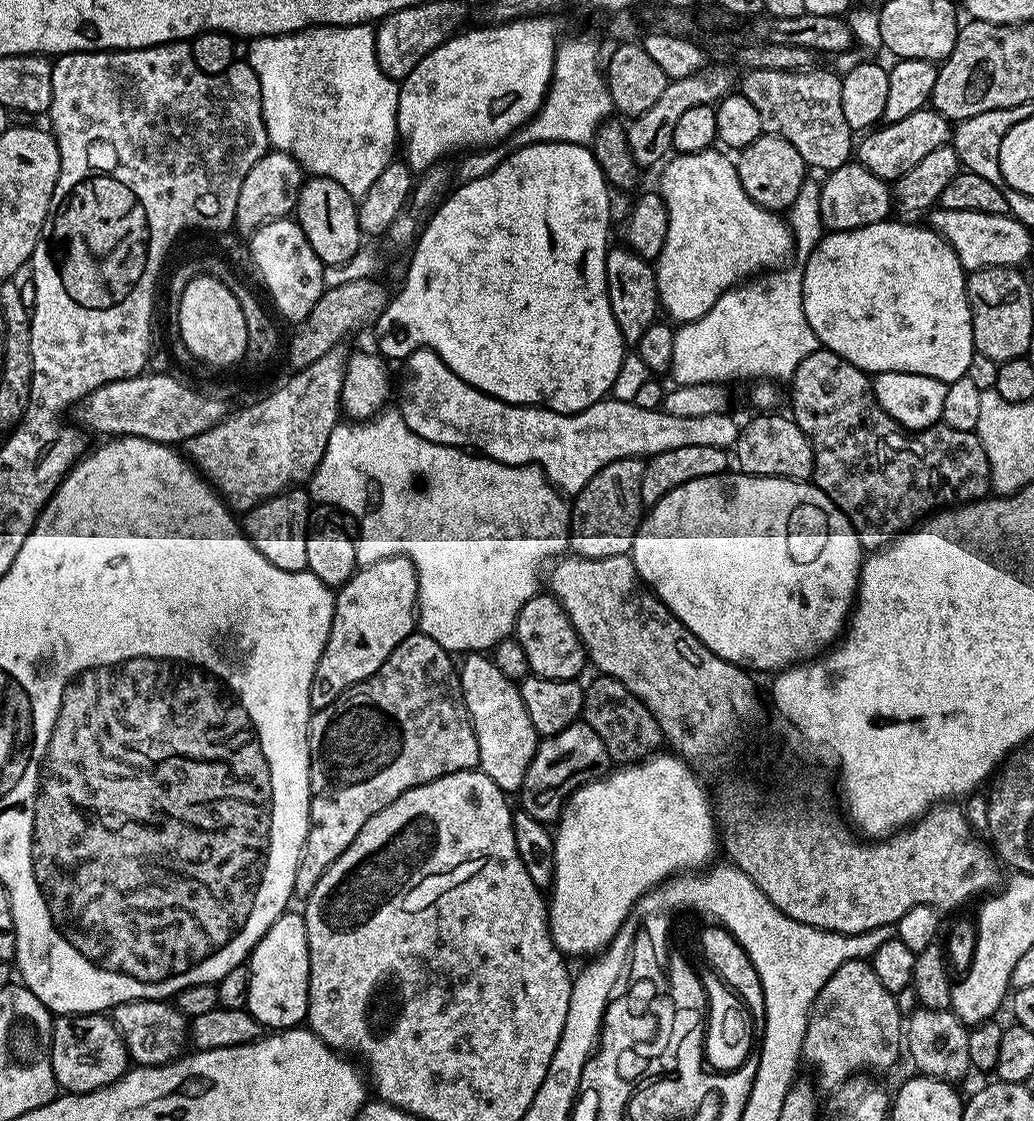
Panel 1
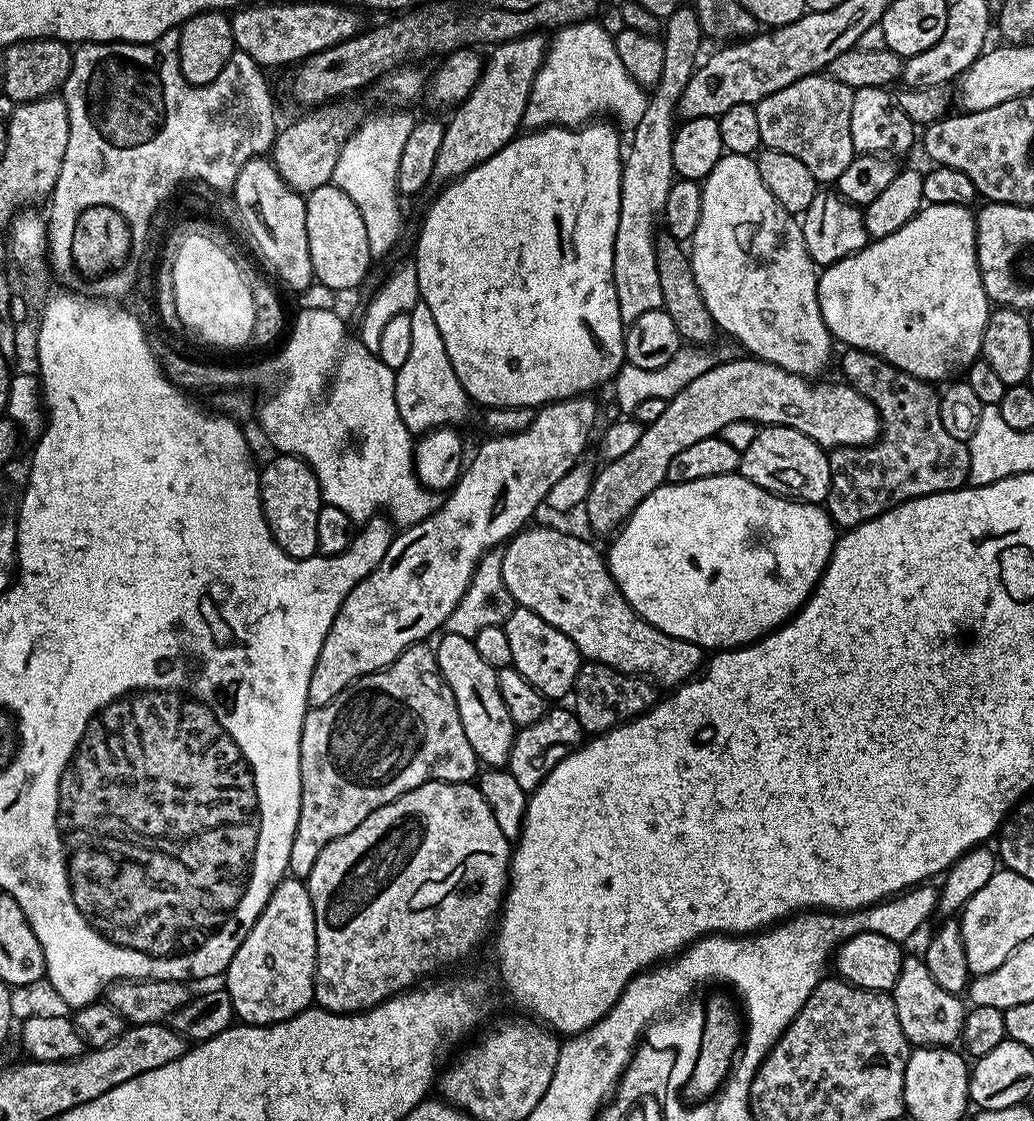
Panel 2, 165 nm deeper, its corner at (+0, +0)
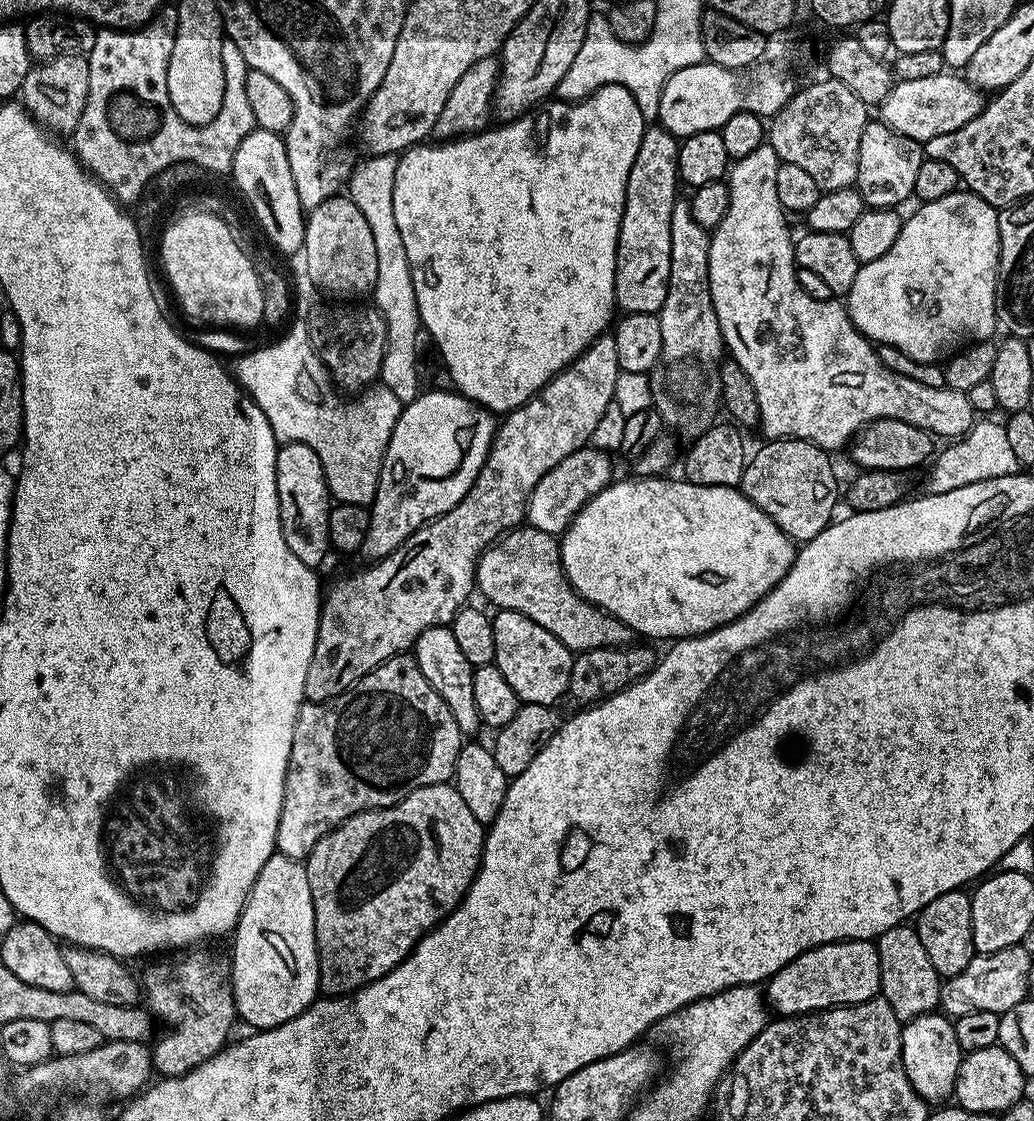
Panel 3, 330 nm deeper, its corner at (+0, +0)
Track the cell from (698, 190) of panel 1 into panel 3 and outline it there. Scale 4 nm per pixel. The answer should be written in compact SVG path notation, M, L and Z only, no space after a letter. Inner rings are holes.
M765 142L758 146L758 150L750 150L741 160L735 161L731 165L726 176L726 183L730 190L730 206L726 206L726 216L722 222L718 222L716 228L711 229L708 242L708 289L710 298L714 302L714 310L718 314L718 326L724 335L724 347L727 355L746 370L750 382L754 382L754 394L758 394L758 410L760 411L759 431L765 432L768 440L805 440L811 444L817 444L819 448L833 450L849 443L860 429L872 424L875 420L882 418L894 418L902 422L910 422L910 426L918 426L922 430L931 432L933 437L948 436L947 438L959 438L965 432L972 429L974 423L974 413L968 394L959 392L947 386L935 388L926 386L922 382L912 380L908 376L898 374L894 369L886 367L880 360L879 351L874 347L873 341L867 336L863 336L856 329L854 322L848 317L848 309L839 299L827 298L819 300L816 296L811 296L806 289L800 285L798 269L796 266L796 246L794 235L788 229L789 217L786 215L783 206L778 202L778 166L781 161L772 145Z

